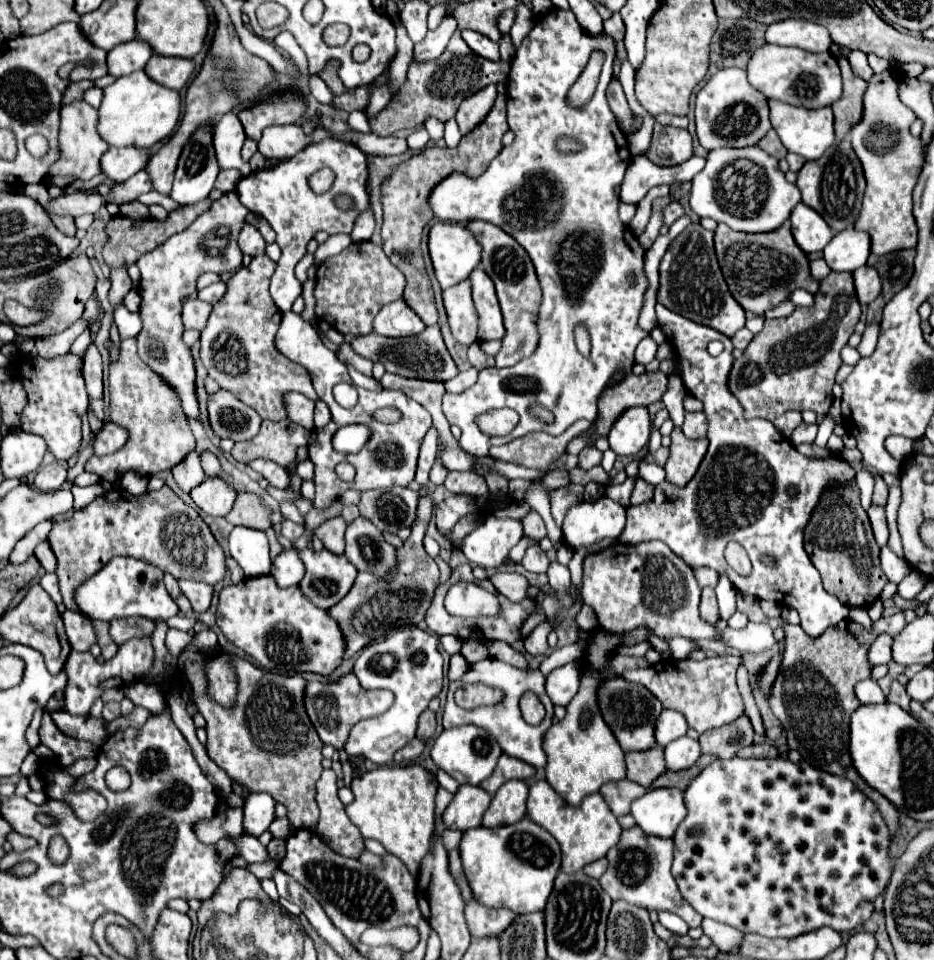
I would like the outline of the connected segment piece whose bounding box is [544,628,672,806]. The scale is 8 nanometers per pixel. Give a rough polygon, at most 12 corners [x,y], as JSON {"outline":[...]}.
{"outline":[[598,630],[580,690],[544,736],[546,782],[568,804],[626,776],[624,752],[600,716],[596,684],[628,640]]}

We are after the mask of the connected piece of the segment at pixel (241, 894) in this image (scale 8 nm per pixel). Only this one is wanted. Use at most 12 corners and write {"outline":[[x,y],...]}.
{"outline":[[232,868],[198,910],[198,932],[214,912],[236,912],[244,898],[270,902],[244,868]]}

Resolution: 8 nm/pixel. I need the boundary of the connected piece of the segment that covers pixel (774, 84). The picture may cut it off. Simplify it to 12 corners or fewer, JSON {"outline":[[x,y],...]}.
{"outline":[[764,44],[746,66],[768,100],[832,106],[842,80],[832,52]]}

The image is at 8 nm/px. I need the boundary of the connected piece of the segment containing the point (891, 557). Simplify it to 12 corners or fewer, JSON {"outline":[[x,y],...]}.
{"outline":[[888,546],[882,548],[882,570],[898,584],[908,566]]}

